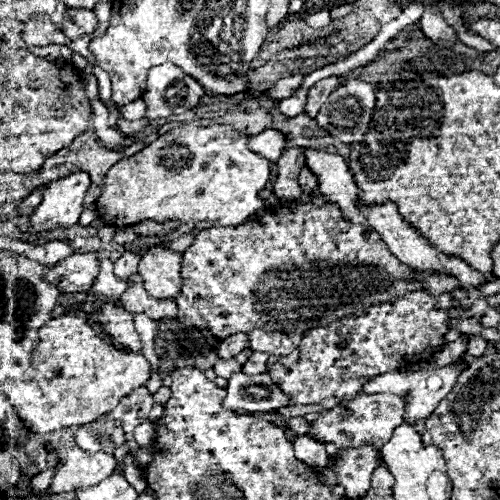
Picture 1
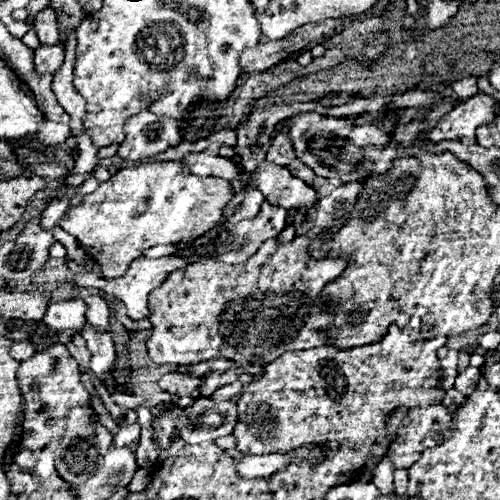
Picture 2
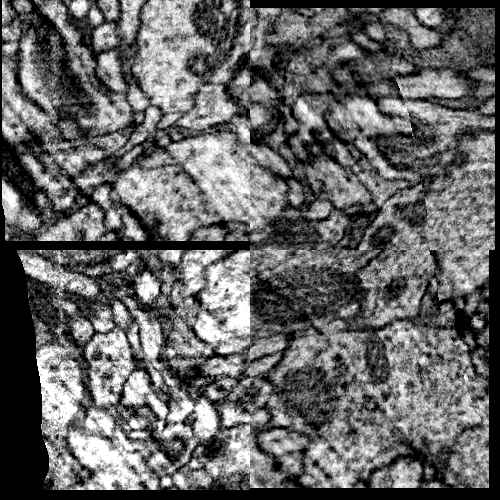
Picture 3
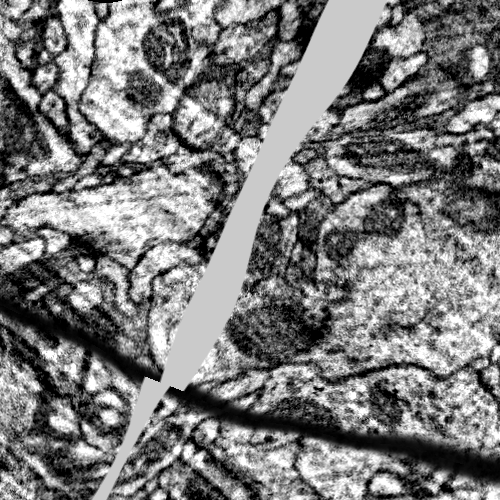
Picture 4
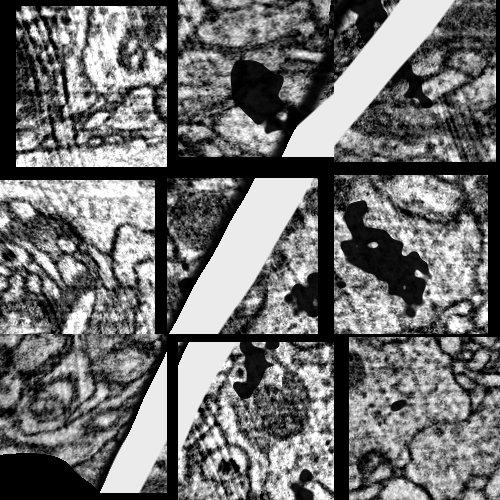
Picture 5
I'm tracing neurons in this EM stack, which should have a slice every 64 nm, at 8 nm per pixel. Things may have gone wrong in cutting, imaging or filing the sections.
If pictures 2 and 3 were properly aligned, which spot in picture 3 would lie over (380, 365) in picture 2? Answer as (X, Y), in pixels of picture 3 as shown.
(414, 337)

